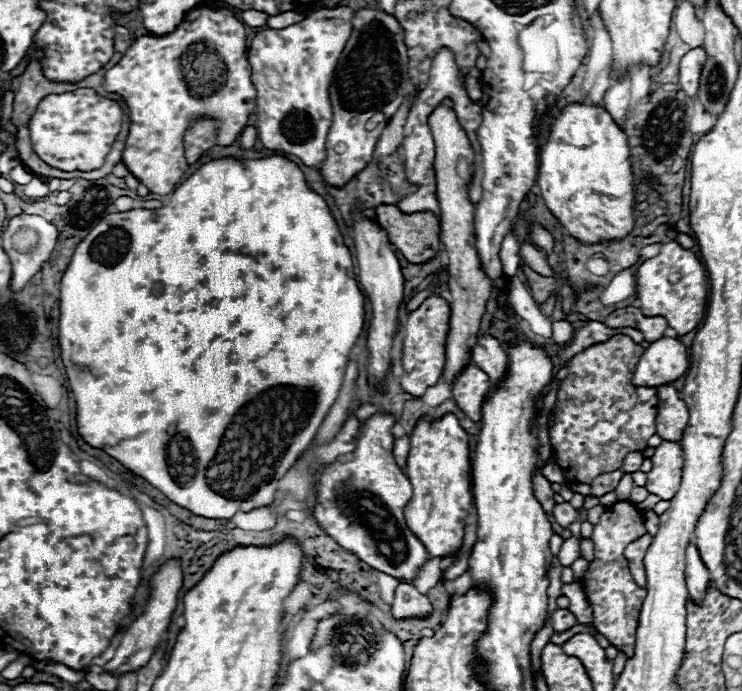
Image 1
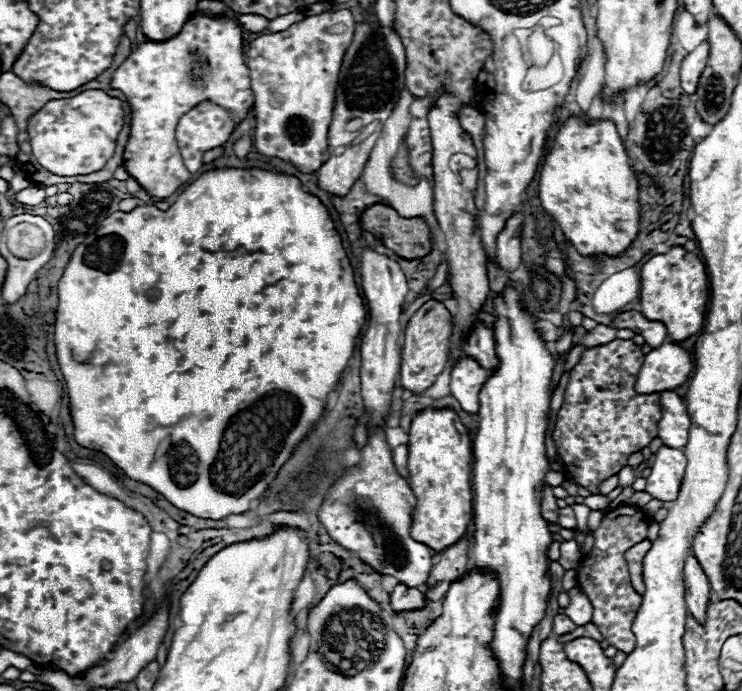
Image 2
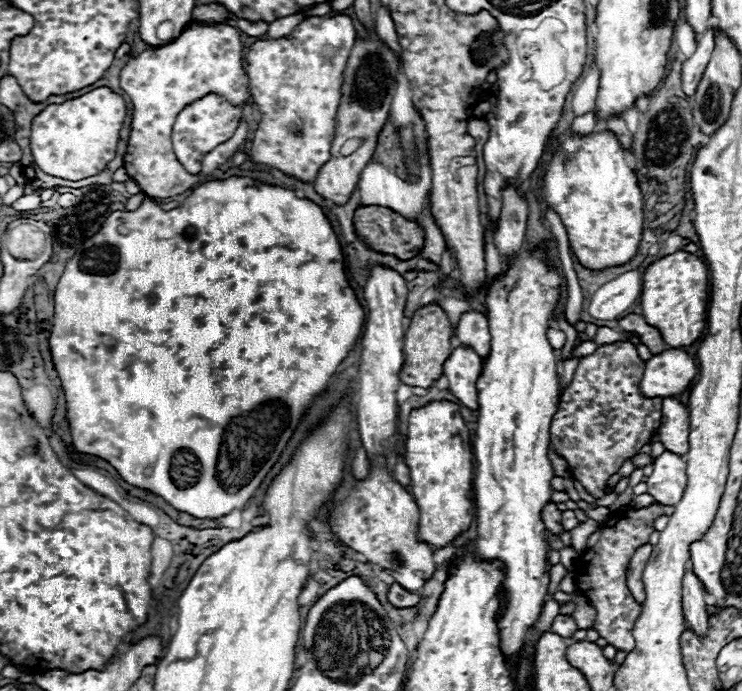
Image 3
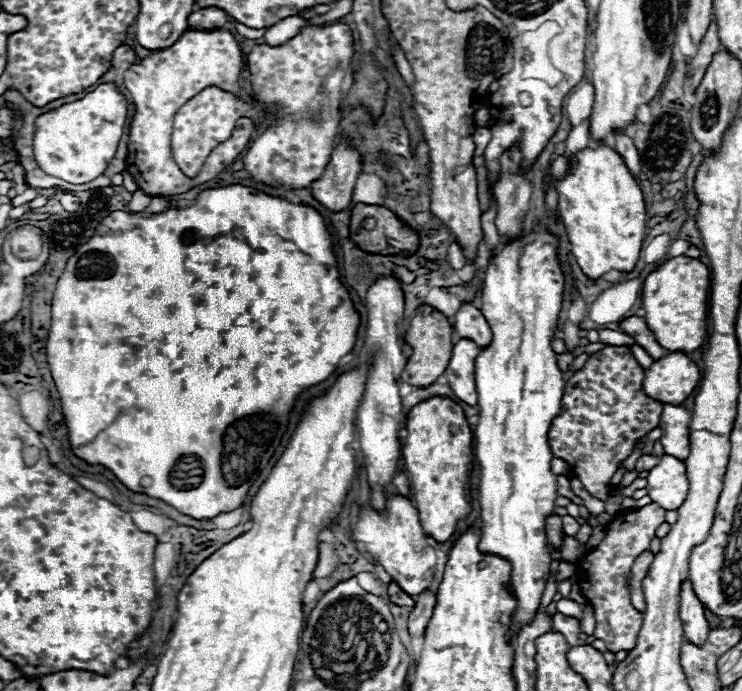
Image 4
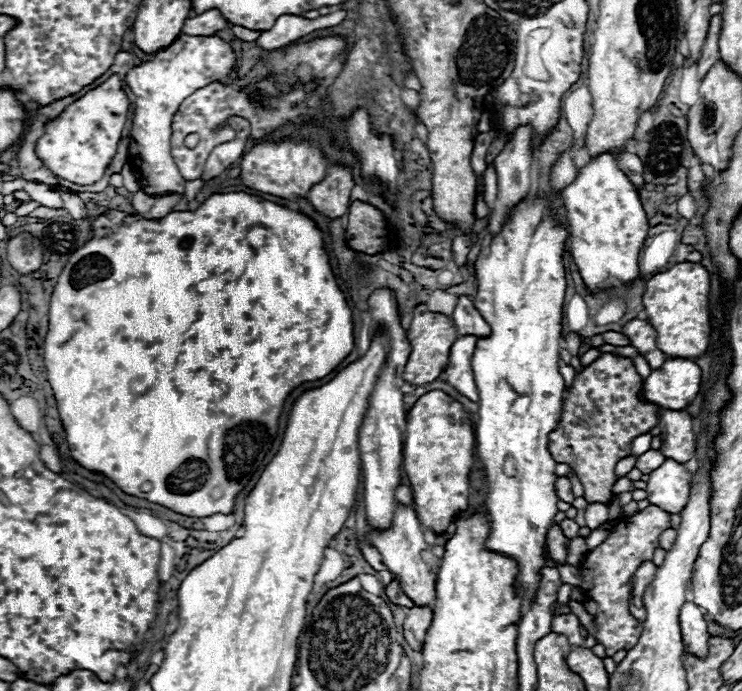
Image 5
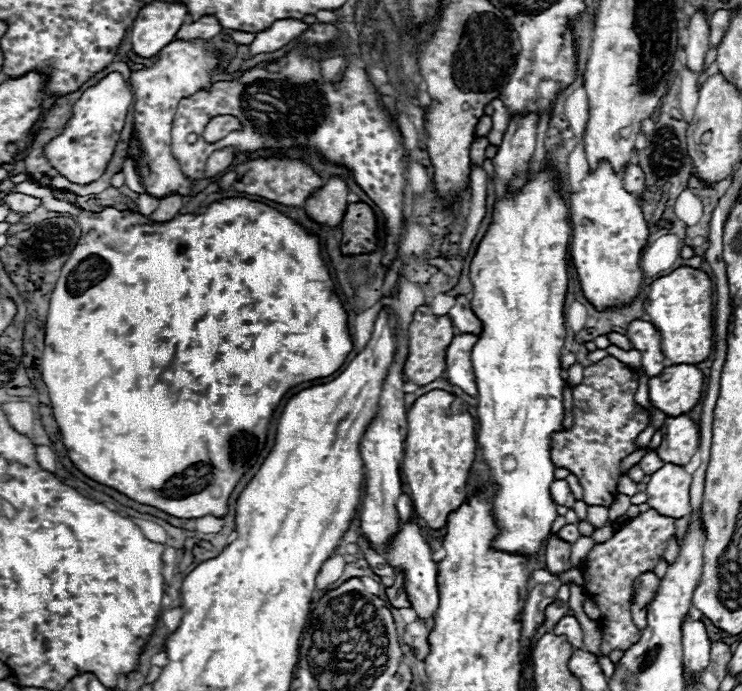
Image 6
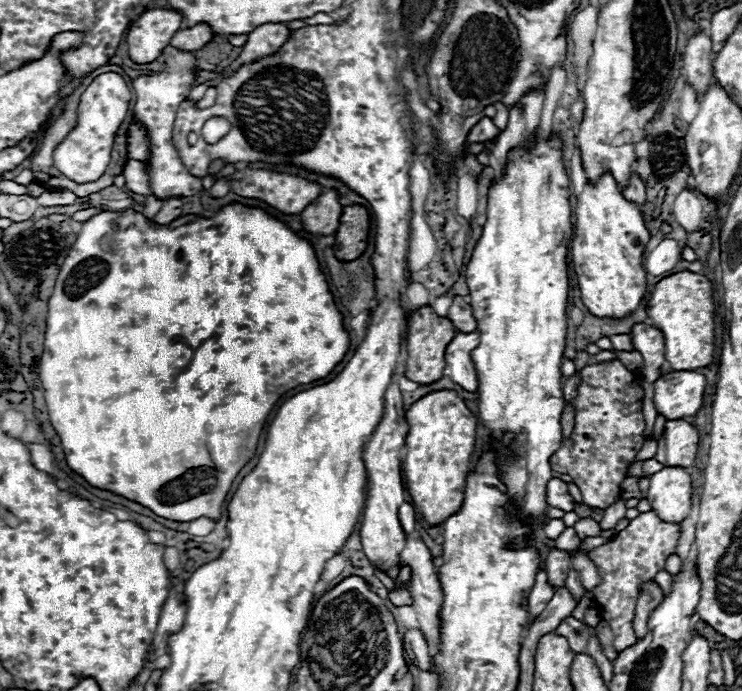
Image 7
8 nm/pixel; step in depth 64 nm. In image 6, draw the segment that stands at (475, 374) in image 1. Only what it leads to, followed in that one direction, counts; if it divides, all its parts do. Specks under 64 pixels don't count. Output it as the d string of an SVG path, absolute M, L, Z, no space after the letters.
M458 334L446 348L446 376L454 386L462 388L470 396L478 394L470 362L470 354L476 342L478 342L476 334Z

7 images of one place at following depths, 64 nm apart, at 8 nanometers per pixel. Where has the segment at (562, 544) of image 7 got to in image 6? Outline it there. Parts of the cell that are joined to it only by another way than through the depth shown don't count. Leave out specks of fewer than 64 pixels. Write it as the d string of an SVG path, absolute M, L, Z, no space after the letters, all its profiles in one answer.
M566 524L566 526L562 526L560 532L558 532L558 536L560 536L562 540L568 540L570 544L576 542L576 540L580 538L580 534L578 534L578 524Z

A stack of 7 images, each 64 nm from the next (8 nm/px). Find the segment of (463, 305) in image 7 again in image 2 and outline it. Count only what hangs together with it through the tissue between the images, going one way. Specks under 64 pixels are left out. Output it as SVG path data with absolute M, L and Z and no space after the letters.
M476 324L472 334L468 336L466 346L464 346L464 354L472 356L488 372L494 372L498 368L498 364L500 364L500 360L496 356L494 334L492 334L492 330L488 330L488 328L480 326L480 324Z

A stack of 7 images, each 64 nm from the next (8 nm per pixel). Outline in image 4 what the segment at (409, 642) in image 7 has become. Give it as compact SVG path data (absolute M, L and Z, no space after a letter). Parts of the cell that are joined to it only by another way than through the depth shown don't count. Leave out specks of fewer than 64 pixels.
M426 590L416 596L416 606L412 608L410 618L408 618L410 634L424 632L424 628L428 626L428 622L432 618L434 606L436 606L436 590Z

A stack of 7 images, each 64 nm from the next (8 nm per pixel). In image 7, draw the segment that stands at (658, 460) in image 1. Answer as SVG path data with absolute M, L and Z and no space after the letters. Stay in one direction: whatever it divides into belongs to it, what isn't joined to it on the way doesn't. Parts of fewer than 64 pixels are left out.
M664 466L650 476L646 500L662 520L680 524L690 512L690 488L692 478L684 468Z

